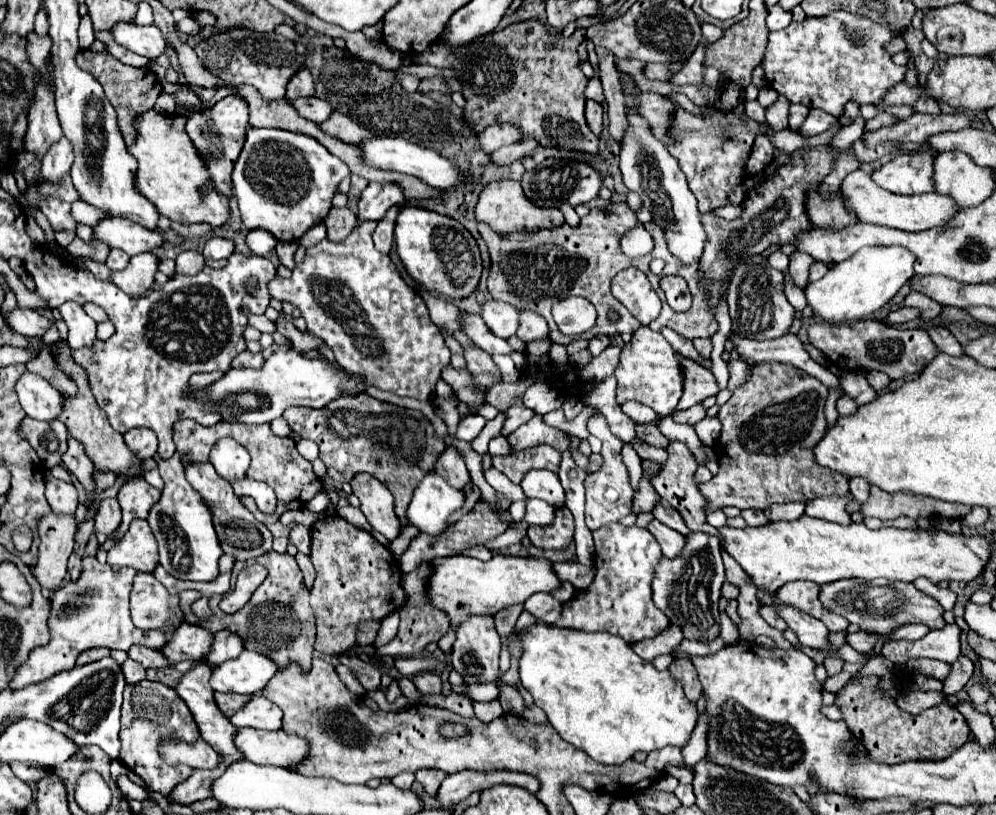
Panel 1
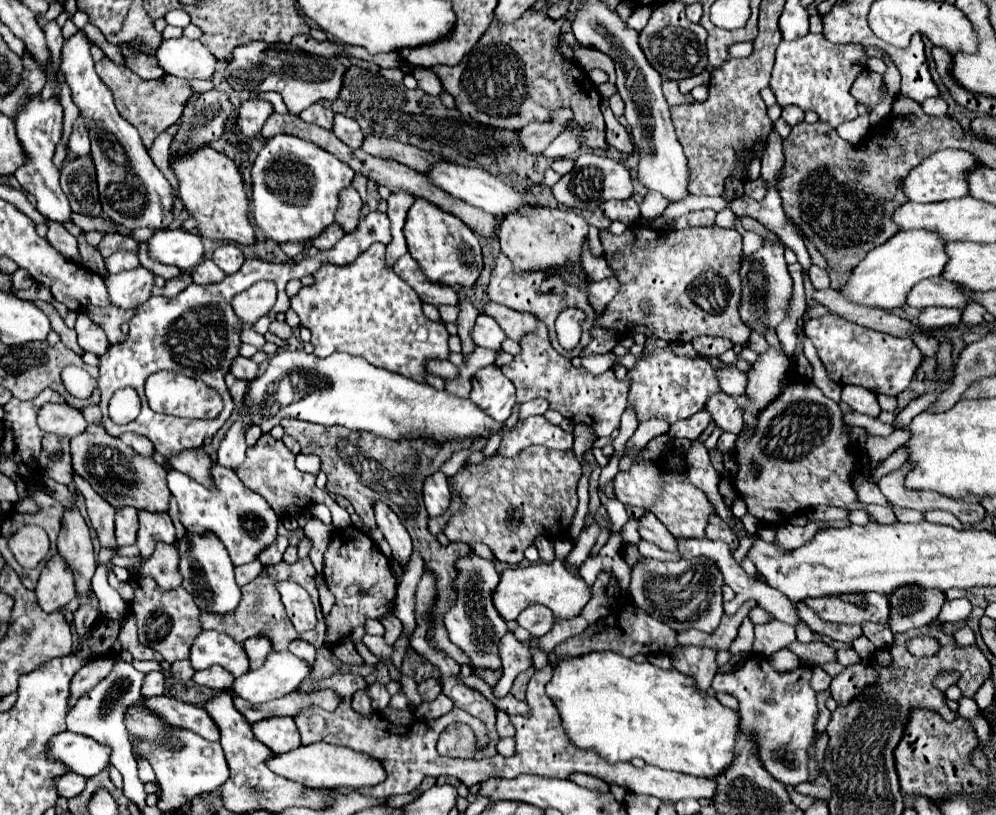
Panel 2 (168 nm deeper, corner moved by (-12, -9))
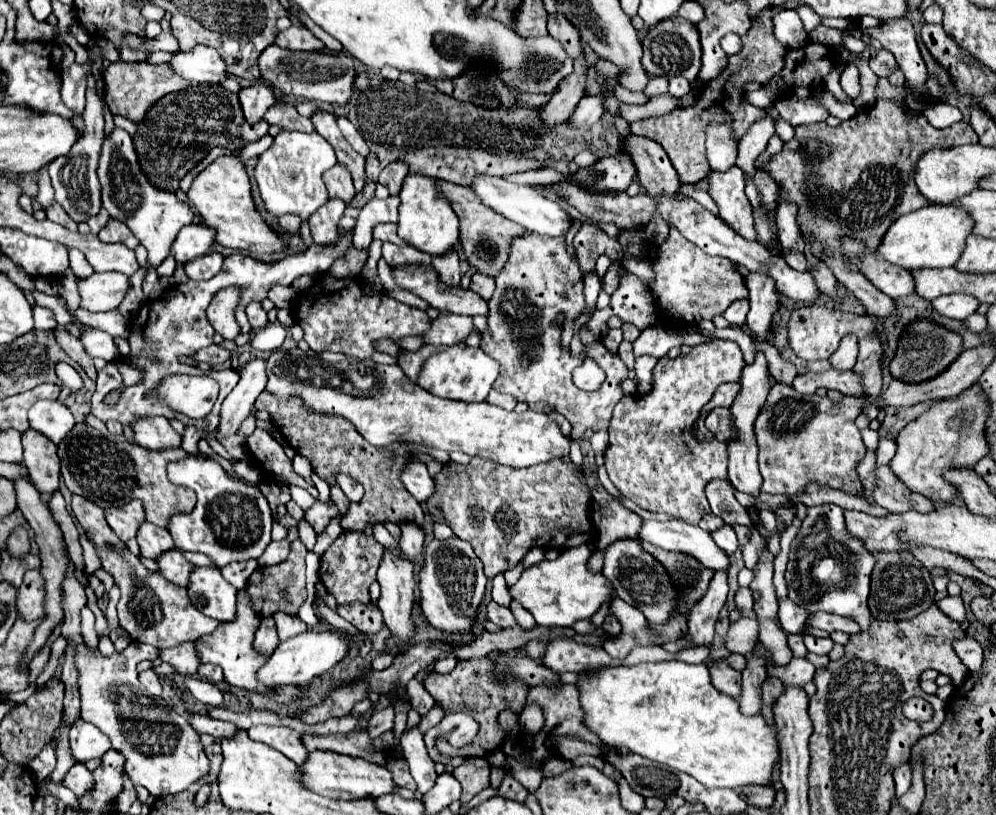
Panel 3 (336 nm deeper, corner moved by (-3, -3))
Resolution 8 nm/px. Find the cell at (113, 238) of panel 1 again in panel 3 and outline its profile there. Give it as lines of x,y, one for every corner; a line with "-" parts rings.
189,224
179,230
171,242
171,256
177,262
191,262
209,252
209,246
215,242
215,232
205,224

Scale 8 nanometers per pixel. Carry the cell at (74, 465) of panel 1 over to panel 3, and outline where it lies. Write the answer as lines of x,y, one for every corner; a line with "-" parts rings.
73,494
71,506
73,506
73,514
79,520
79,524
83,526
87,538
95,544
95,550
103,564
103,570
107,570
115,578
115,584
121,588
121,600
117,604
119,624
131,634
131,638
135,642
151,644
151,646
163,650
163,648
173,648
183,642
193,642
195,638
209,634
217,628
217,624
219,624
217,620
203,616
187,600
185,588
167,582
161,574
147,570
139,562
137,556
133,556
131,552
127,554
125,542
121,542
119,536
115,536
115,532
111,532
107,520
105,520
103,508
99,508
97,504
93,504
87,498
77,496
77,494

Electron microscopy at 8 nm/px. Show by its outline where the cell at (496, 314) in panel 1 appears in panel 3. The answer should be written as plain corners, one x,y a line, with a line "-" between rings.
457,314
439,316
433,320
431,332
425,336
425,342
435,344
435,346
439,346
439,344
453,346
453,344
465,342
471,332
473,332
471,316
457,316

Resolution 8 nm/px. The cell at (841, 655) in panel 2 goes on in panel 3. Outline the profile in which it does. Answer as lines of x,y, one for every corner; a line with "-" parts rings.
805,636
805,646
809,652
813,654
829,654
833,648
833,640
831,638
815,638
815,636

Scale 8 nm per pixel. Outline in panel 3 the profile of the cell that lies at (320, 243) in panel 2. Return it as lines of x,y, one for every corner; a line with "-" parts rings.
329,200
325,206
319,208
319,212
311,216
309,228
315,244
331,244
331,240
337,240
339,236
337,224
343,216
343,210
345,204
341,200

